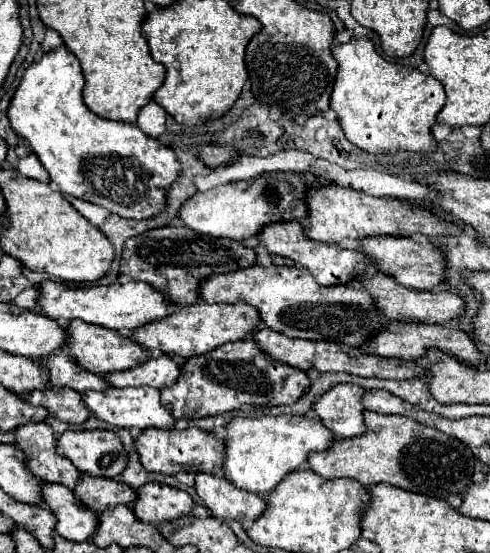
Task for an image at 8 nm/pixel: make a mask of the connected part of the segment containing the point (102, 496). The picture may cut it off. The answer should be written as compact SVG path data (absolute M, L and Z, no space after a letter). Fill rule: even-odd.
M82 473L78 485L74 487L74 497L82 501L88 509L102 511L102 507L116 507L120 503L130 505L136 499L136 493L116 479Z

